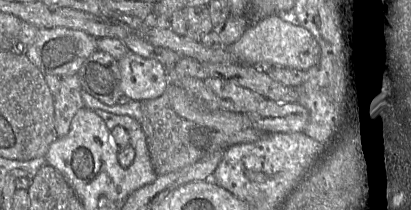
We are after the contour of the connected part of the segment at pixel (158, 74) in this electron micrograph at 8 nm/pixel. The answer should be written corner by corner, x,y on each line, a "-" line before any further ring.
129,51
118,63
120,89
126,100
144,102
158,98
169,85
167,69
154,59

